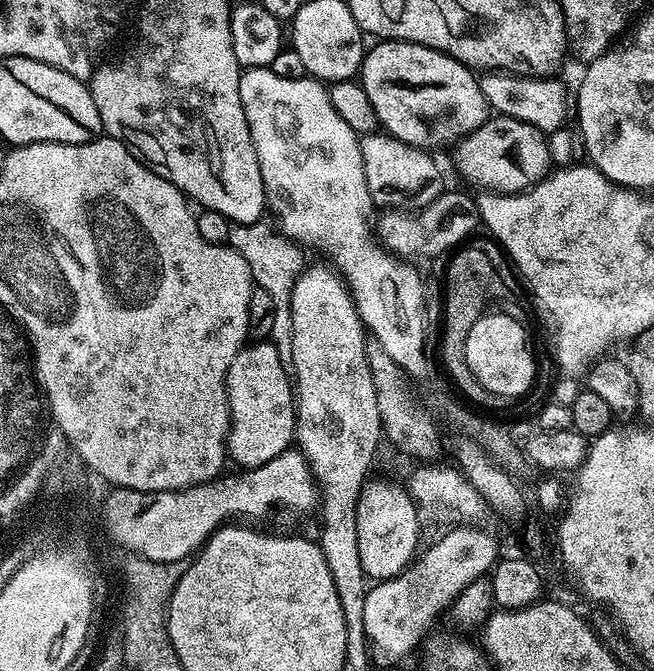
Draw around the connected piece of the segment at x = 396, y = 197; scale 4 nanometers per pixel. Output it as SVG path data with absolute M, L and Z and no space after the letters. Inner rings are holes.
M375 130L360 136L362 166L366 170L366 186L376 206L391 206L396 210L419 210L440 195L440 168L422 148L411 148L406 142Z

